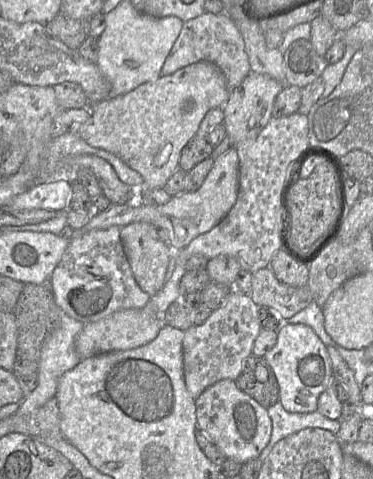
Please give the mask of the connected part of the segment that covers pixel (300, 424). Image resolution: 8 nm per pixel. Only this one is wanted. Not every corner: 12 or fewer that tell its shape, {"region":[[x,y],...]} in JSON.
{"region":[[280,402],[267,409],[272,423],[262,462],[281,439],[305,428],[337,434],[340,421],[317,410],[294,413]]}

